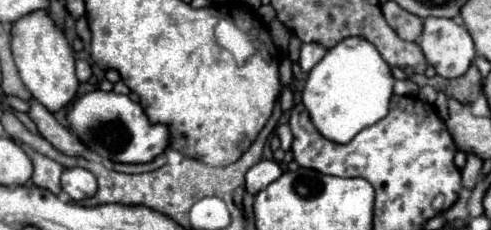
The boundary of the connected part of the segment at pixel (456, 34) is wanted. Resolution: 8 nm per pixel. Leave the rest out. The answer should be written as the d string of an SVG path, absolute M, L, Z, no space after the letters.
M427 17L419 45L427 63L447 79L461 77L475 57L471 35L455 19Z

